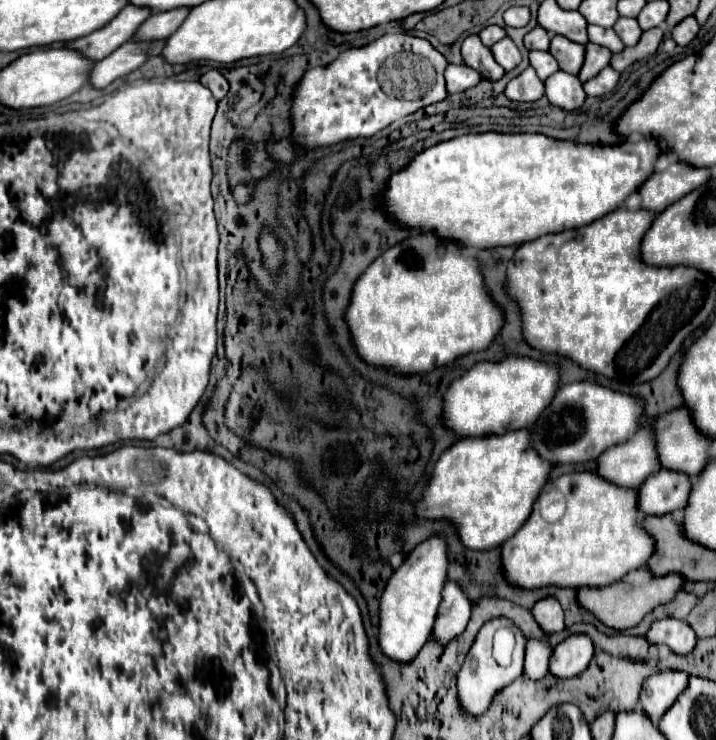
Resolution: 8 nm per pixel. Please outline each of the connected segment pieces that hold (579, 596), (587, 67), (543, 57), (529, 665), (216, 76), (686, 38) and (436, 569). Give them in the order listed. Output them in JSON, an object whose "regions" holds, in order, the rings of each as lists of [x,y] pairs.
{"regions":[[[[640,568],[636,572],[628,572],[622,580],[604,586],[604,588],[580,588],[576,592],[576,602],[580,608],[588,610],[590,614],[594,614],[604,626],[614,628],[614,630],[626,630],[626,628],[634,628],[648,612],[652,612],[656,606],[666,604],[674,598],[674,594],[682,588],[684,578],[682,576],[662,576],[662,578],[654,578],[648,568]]],[[[588,42],[588,44],[586,44],[586,54],[584,54],[584,64],[582,64],[582,70],[578,72],[580,82],[590,80],[590,78],[596,76],[602,68],[606,68],[608,62],[610,62],[610,56],[612,56],[612,52],[608,52],[608,48],[602,48],[602,46],[598,46],[598,44]]],[[[538,50],[530,52],[530,66],[536,70],[540,80],[546,80],[554,72],[558,72],[558,64],[550,52],[538,52]]],[[[528,640],[526,654],[524,654],[524,676],[530,680],[542,680],[548,674],[548,660],[552,650],[546,646],[546,642]]],[[[218,70],[206,72],[206,74],[200,78],[200,82],[214,94],[216,100],[222,100],[222,98],[226,96],[226,92],[228,92],[228,82],[226,82],[226,78],[224,78]]],[[[688,16],[688,20],[682,20],[680,24],[676,24],[676,28],[672,28],[672,40],[678,46],[686,46],[698,34],[698,28],[698,22],[692,16]]],[[[432,536],[426,542],[418,544],[410,552],[406,562],[392,574],[380,598],[380,624],[378,624],[380,628],[378,646],[386,658],[396,660],[398,664],[406,664],[426,644],[428,636],[432,634],[432,624],[442,600],[446,570],[448,570],[446,542],[442,536]]]]}

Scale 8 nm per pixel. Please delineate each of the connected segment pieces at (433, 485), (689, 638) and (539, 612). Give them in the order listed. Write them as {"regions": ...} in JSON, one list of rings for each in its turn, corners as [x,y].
{"regions":[[[[526,430],[504,436],[464,438],[444,450],[416,502],[416,516],[424,520],[448,520],[460,544],[468,550],[492,550],[514,536],[532,512],[542,486],[548,482],[552,464],[530,448]]],[[[676,618],[654,622],[644,638],[654,646],[668,646],[678,656],[686,656],[696,644],[696,634],[692,632],[692,628]]],[[[554,598],[536,602],[536,606],[532,608],[532,616],[548,636],[564,630],[564,612],[562,612],[558,600],[554,600]]]]}

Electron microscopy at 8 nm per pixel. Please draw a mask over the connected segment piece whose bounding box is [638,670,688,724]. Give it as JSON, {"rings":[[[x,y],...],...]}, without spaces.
{"rings":[[[660,672],[644,680],[638,704],[642,712],[656,724],[660,716],[676,702],[676,696],[684,692],[688,684],[688,674],[684,672]]]}

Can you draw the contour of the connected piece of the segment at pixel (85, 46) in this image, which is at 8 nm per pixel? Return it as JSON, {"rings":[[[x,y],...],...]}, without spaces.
{"rings":[[[126,6],[114,20],[110,20],[104,28],[76,38],[74,42],[68,42],[66,48],[76,48],[76,52],[84,52],[84,56],[92,58],[94,62],[110,56],[118,46],[128,42],[136,28],[150,16],[148,8],[136,8],[136,6]]]}

